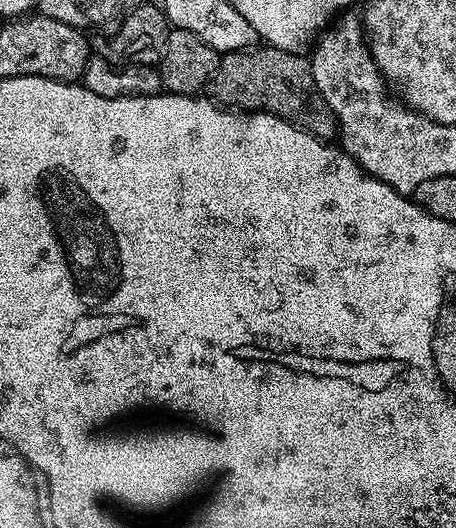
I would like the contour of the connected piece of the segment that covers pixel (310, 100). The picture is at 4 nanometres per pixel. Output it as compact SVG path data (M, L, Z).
M258 45L247 51L226 51L221 55L221 64L215 69L207 91L226 109L242 113L266 111L326 141L338 134L337 119L327 101L323 101L315 85L313 64L304 54L296 55L268 45Z

